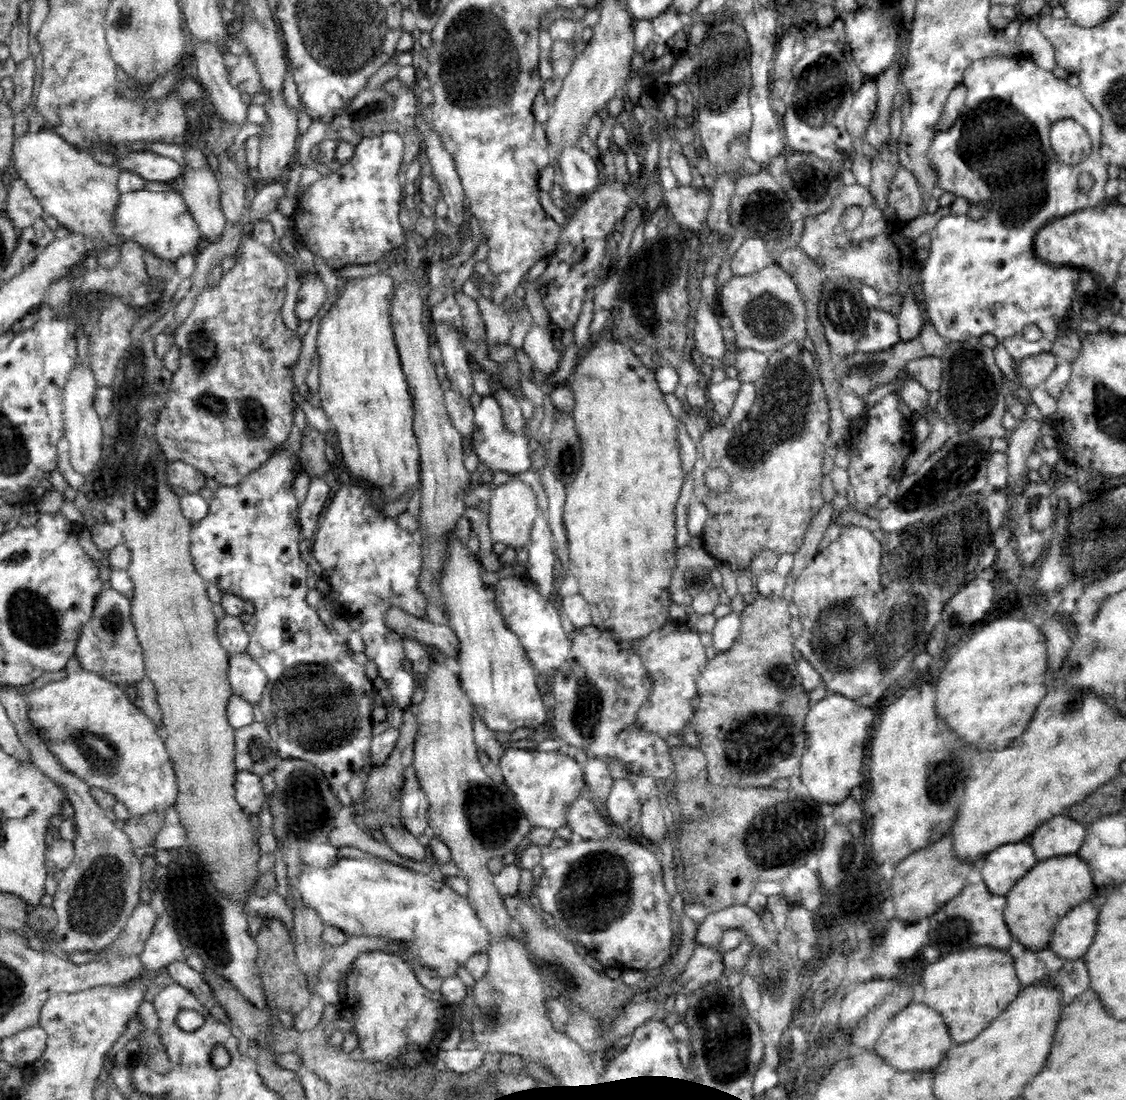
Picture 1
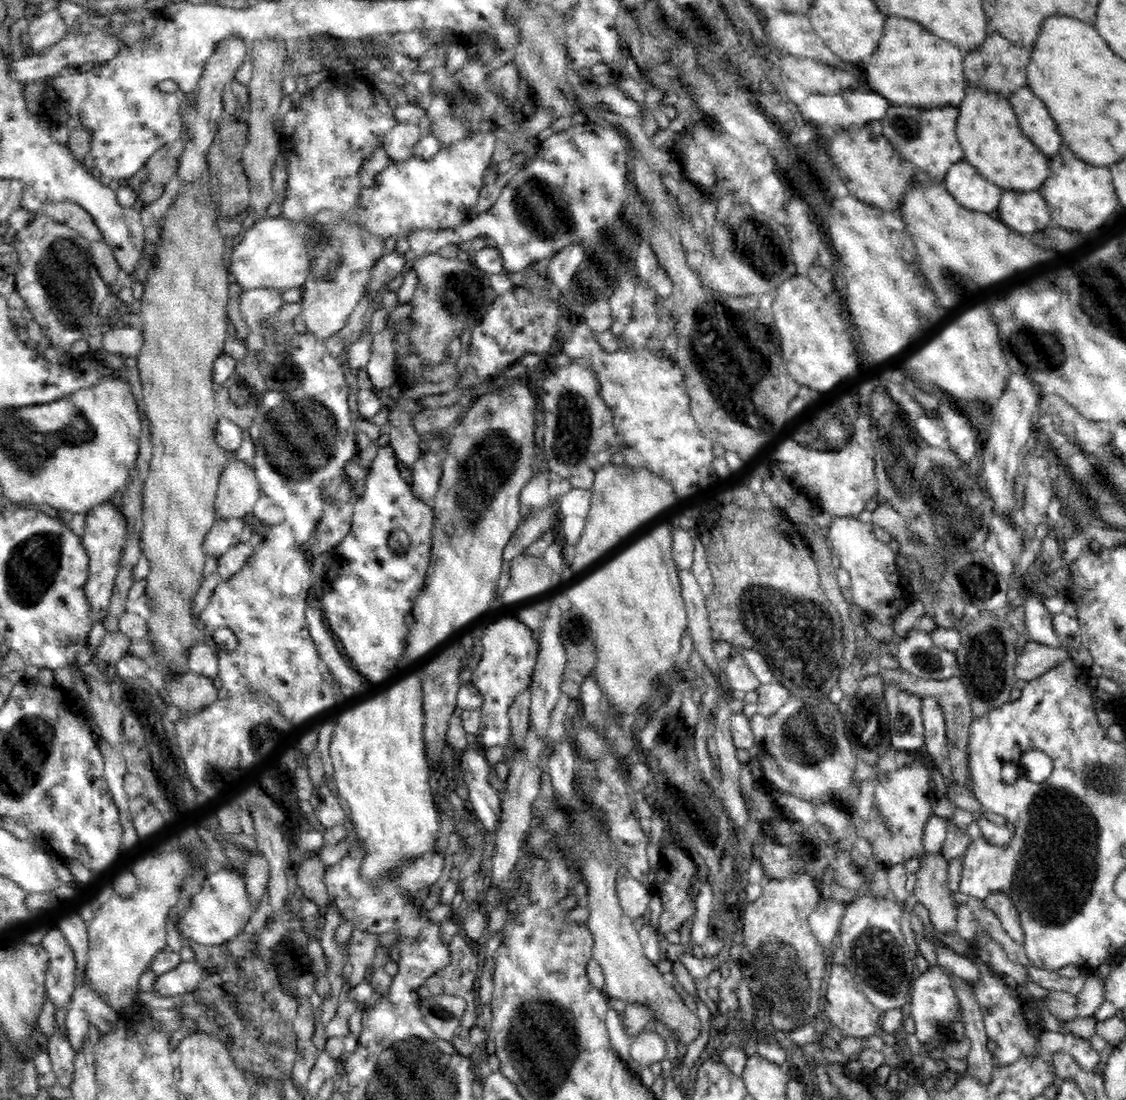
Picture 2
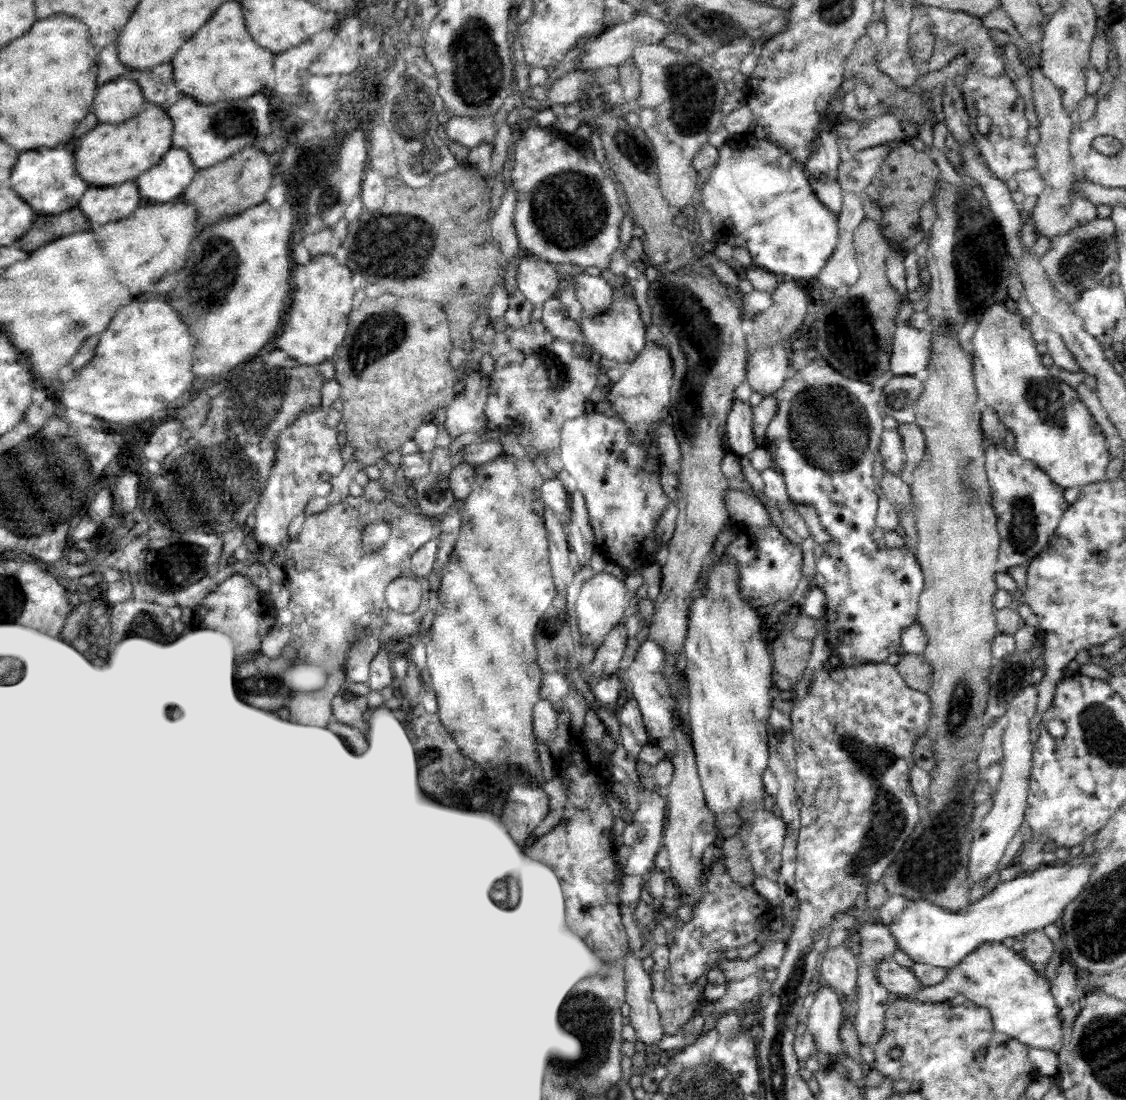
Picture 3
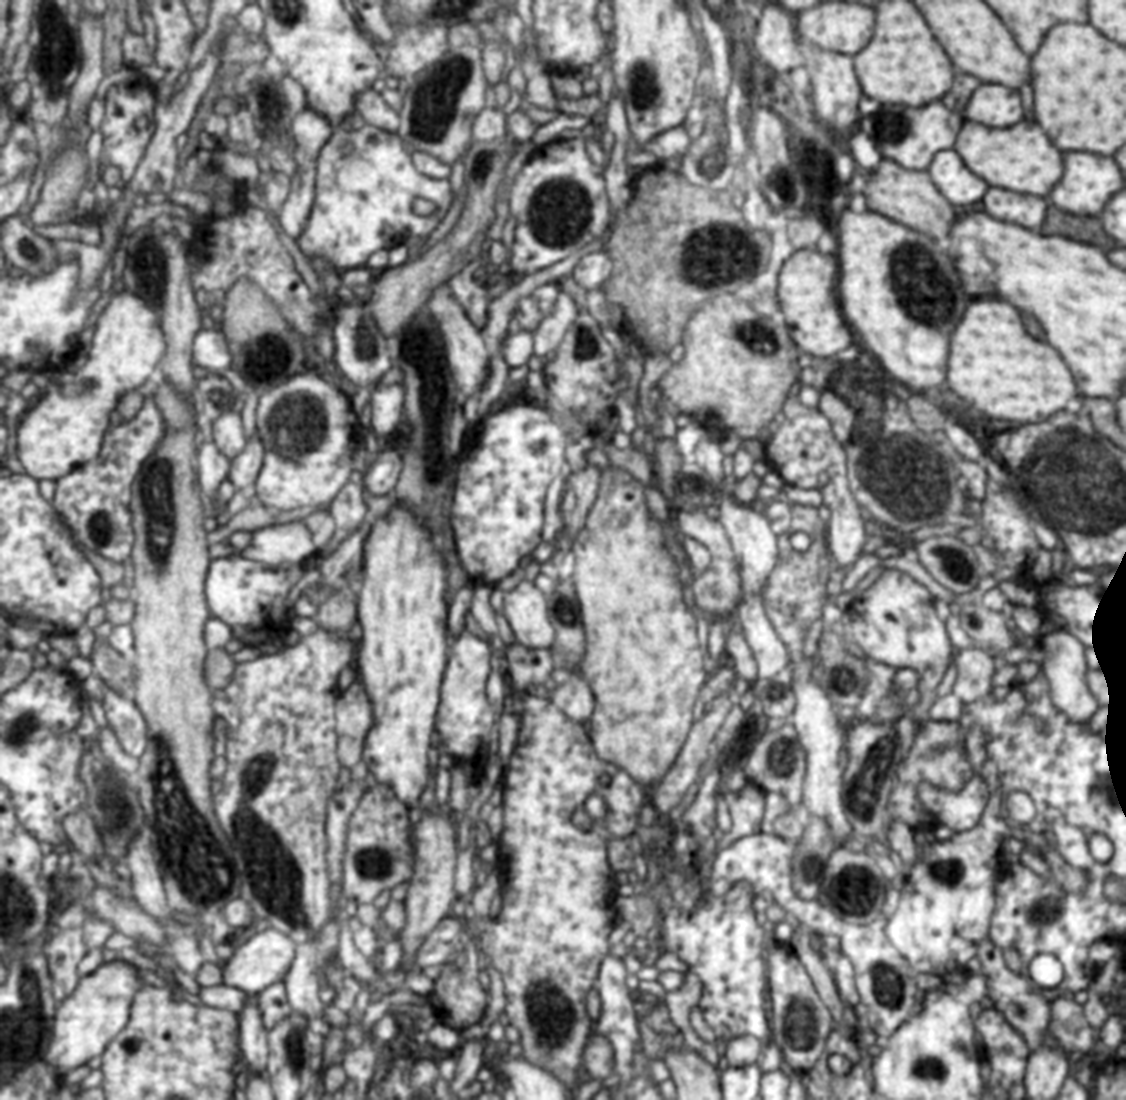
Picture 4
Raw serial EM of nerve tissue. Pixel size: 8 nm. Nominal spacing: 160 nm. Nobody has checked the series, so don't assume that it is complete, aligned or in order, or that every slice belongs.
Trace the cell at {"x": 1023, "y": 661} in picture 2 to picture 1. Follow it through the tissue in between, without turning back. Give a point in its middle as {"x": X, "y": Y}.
{"x": 1030, "y": 371}

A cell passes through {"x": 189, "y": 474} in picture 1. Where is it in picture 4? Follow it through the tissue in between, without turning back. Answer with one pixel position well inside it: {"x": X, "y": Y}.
{"x": 220, "y": 667}

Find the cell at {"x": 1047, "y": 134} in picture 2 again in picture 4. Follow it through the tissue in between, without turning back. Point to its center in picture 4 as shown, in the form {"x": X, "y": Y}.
{"x": 998, "y": 106}

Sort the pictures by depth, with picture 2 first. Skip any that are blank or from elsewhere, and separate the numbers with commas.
2, 1, 3, 4

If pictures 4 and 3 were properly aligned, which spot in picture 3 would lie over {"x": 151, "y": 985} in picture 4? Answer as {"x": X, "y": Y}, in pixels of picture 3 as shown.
{"x": 974, "y": 985}

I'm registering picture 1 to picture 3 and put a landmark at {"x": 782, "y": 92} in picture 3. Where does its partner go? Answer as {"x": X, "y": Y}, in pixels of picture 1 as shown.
{"x": 408, "y": 1034}

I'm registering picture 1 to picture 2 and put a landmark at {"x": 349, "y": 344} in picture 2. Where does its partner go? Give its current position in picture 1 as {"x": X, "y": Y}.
{"x": 376, "y": 791}

